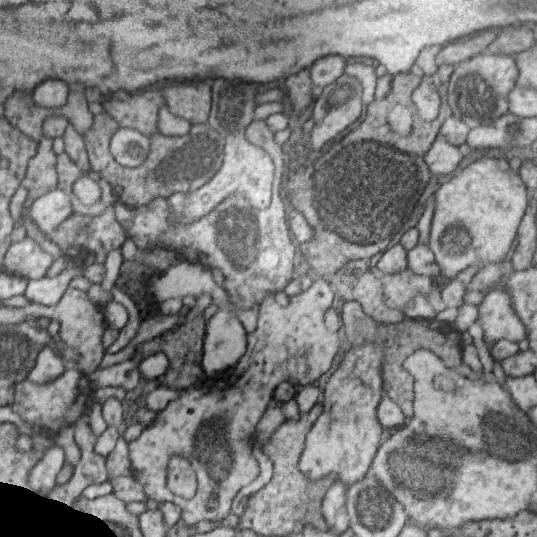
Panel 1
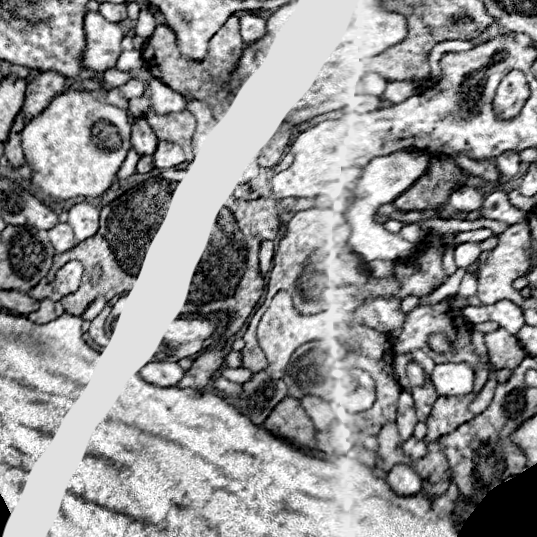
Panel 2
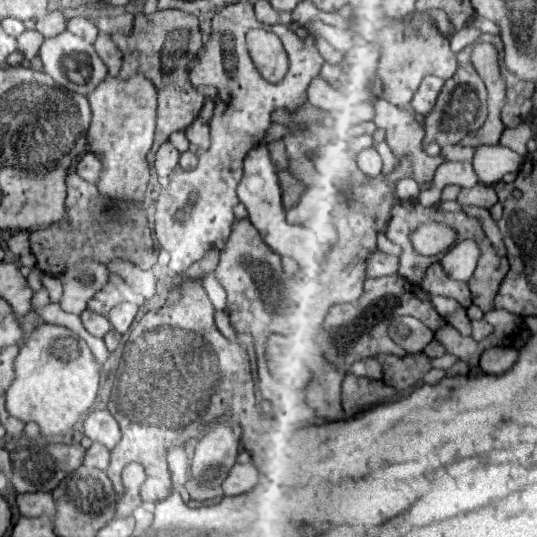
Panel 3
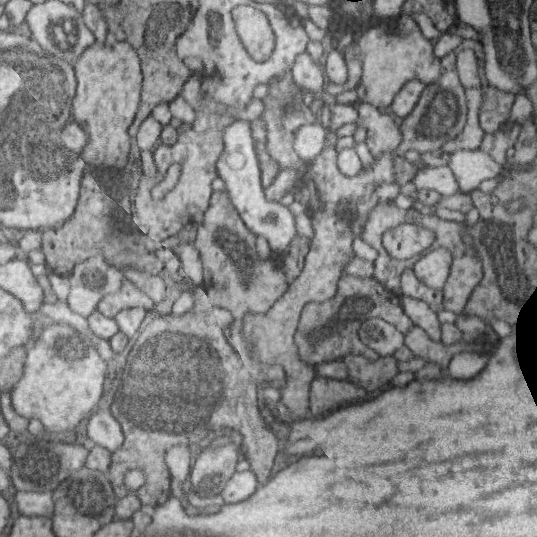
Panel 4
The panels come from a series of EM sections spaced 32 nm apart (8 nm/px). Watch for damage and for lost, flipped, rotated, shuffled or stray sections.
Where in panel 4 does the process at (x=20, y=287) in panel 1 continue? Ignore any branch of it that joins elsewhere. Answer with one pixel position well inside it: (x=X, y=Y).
(x=469, y=168)

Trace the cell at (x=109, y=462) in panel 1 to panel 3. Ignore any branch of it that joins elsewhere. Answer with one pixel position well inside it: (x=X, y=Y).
(x=330, y=55)

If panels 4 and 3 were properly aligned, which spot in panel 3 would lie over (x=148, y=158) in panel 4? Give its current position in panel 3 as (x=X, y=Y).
(x=167, y=185)

